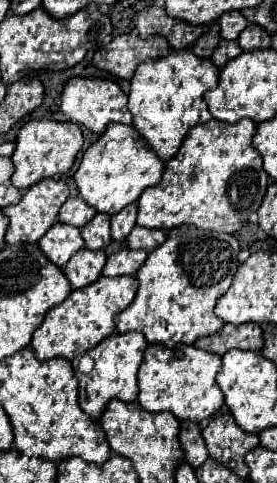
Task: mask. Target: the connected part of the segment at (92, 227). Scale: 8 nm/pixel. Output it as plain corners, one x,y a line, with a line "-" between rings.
96,214
94,220
90,220
86,226
80,228
82,238
86,242
86,248
90,250
102,250
110,244
110,216
108,214

